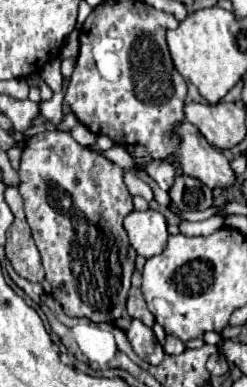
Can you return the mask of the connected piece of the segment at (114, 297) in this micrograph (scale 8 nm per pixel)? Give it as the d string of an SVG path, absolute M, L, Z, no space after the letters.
M58 130L32 136L22 150L18 174L24 212L54 298L68 316L112 324L126 310L136 256L128 248L128 236L122 228L124 216L134 210L122 178L124 170L80 146L68 132Z

